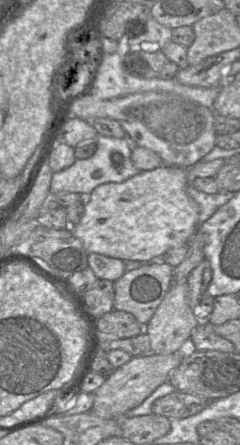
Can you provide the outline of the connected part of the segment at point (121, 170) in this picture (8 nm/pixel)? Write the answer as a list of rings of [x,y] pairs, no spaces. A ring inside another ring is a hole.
[[[97,135],[96,143],[97,150],[90,158],[76,159],[70,167],[53,173],[50,184],[51,194],[67,191],[87,197],[101,184],[120,183],[141,172],[131,160],[132,144],[127,137],[114,138]]]

